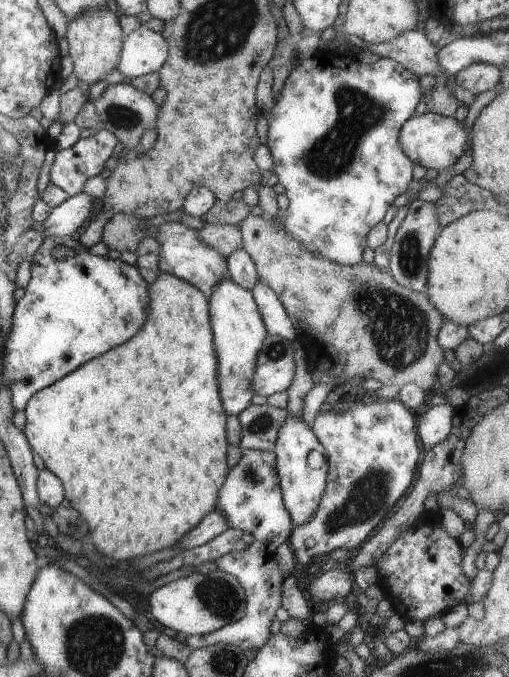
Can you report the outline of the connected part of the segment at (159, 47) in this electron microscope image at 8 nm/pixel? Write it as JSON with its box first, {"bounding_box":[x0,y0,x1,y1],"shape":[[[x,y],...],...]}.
{"bounding_box":[116,28,168,78],"shape":[[[139,28],[124,35],[116,69],[127,78],[155,72],[167,60],[168,46],[160,32]]]}

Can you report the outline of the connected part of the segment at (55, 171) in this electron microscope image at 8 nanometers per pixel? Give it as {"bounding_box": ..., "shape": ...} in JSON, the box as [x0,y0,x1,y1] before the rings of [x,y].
{"bounding_box":[50,129,119,196],"shape":[[[105,129],[77,139],[69,148],[55,152],[50,167],[50,182],[73,196],[82,190],[87,179],[99,175],[109,156],[116,154],[119,142]]]}

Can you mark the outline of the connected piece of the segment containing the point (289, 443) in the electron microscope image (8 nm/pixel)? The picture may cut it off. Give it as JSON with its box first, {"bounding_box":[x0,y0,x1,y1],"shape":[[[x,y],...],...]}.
{"bounding_box":[275,414,328,525],"shape":[[[287,414],[279,429],[275,448],[276,467],[282,499],[293,525],[305,524],[318,507],[323,494],[328,464],[325,451],[302,418]]]}

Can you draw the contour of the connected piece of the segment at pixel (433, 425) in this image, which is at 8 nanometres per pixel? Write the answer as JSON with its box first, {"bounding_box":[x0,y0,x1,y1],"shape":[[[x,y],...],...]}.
{"bounding_box":[417,404,454,450],"shape":[[[449,404],[434,405],[423,412],[417,420],[417,434],[424,450],[441,442],[448,434],[452,425],[454,407]]]}

